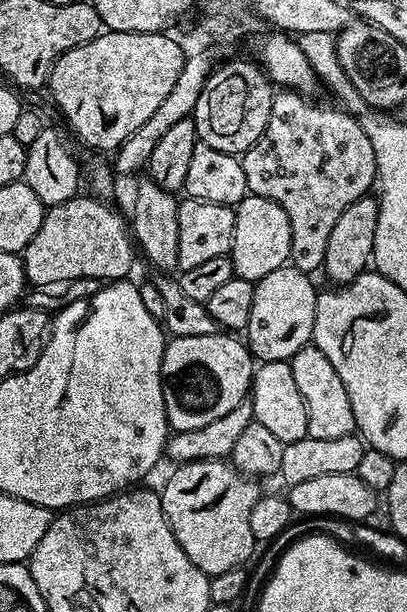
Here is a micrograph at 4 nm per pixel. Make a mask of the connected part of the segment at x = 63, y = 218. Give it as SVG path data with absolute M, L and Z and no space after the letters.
M92 195L87 196L71 197L66 203L58 203L45 212L42 227L38 227L34 239L30 239L22 254L24 276L33 286L54 287L63 281L73 281L83 277L96 283L111 283L129 276L128 272L132 269L132 249L134 251L129 222L125 218L124 221L120 218L118 210L103 205L105 203L103 200Z

